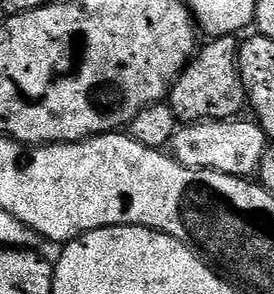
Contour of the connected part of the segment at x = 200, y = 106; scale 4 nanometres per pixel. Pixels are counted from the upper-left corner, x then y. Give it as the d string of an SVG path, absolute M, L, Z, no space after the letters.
M235 36L217 37L207 42L209 45L199 50L188 62L188 66L180 72L180 78L172 84L172 92L168 94L167 104L172 106L177 122L191 123L194 121L230 121L241 116L246 109L246 94L242 75L240 74L241 42Z

